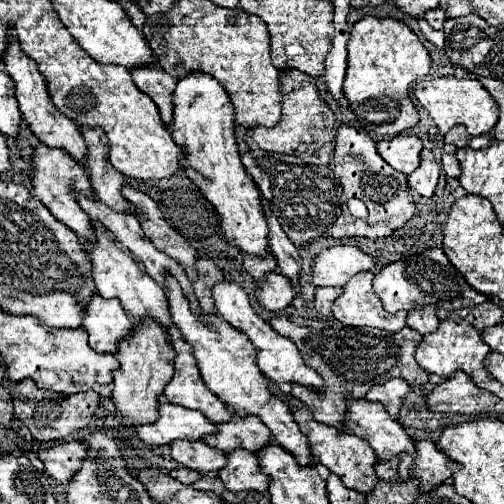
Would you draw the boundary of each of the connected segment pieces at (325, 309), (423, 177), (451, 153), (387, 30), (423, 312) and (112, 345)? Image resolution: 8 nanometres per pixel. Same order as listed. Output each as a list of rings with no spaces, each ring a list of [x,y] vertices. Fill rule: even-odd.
[[[319,287],[315,291],[315,309],[321,313],[321,315],[329,315],[331,313],[331,305],[333,301],[341,295],[341,287]]]
[[[429,149],[421,151],[421,165],[407,177],[411,189],[415,189],[423,197],[431,197],[439,179],[439,165]]]
[[[445,145],[443,155],[441,155],[441,163],[443,163],[445,177],[455,177],[457,179],[461,175],[461,167],[459,167],[459,161],[455,157],[455,151],[457,151],[455,145]]]
[[[363,17],[361,21],[357,21],[351,29],[347,65],[349,67],[343,81],[343,91],[349,99],[349,109],[365,109],[355,113],[363,131],[371,133],[369,125],[381,125],[383,119],[383,125],[391,125],[391,129],[387,131],[395,131],[391,135],[397,135],[419,121],[417,107],[409,99],[409,85],[429,73],[431,59],[419,37],[405,23],[397,19],[377,17]]]
[[[427,305],[423,309],[411,309],[407,315],[407,325],[415,331],[419,331],[421,335],[433,333],[439,325],[439,319],[435,315],[435,305]]]
[[[93,295],[85,309],[83,327],[89,333],[89,345],[97,353],[117,353],[123,339],[131,337],[135,331],[135,321],[123,311],[119,299],[103,299]]]

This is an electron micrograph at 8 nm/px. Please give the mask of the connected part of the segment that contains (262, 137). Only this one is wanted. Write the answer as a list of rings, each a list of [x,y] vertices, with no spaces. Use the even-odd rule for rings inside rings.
[[[285,69],[279,73],[279,91],[283,95],[281,107],[283,115],[275,127],[253,127],[247,129],[243,141],[249,145],[249,149],[265,149],[273,153],[291,153],[307,163],[313,165],[327,165],[333,155],[333,131],[335,131],[335,119],[333,111],[325,105],[325,101],[317,93],[315,79],[297,71],[297,69]],[[285,145],[291,149],[285,149]]]

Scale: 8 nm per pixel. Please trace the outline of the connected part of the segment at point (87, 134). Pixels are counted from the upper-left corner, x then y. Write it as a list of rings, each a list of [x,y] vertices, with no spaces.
[[[81,127],[81,133],[83,133],[83,139],[87,141],[87,149],[89,149],[89,153],[87,153],[87,171],[89,171],[89,181],[91,181],[91,187],[93,187],[95,197],[97,197],[99,201],[107,203],[107,205],[109,205],[111,209],[115,209],[115,211],[139,215],[139,211],[135,211],[135,209],[131,207],[131,203],[127,203],[127,199],[125,199],[123,193],[121,193],[121,189],[123,189],[123,185],[125,185],[125,177],[123,177],[119,171],[115,171],[115,169],[111,167],[111,163],[107,161],[107,159],[109,159],[109,141],[107,141],[105,133],[103,133],[101,129],[91,129],[91,127]]]

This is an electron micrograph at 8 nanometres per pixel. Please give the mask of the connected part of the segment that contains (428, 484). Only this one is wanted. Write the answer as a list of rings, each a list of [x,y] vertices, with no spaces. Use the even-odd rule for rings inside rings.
[[[417,441],[417,455],[401,455],[399,465],[399,477],[401,481],[407,481],[411,477],[419,477],[423,483],[423,491],[431,491],[439,487],[439,483],[447,483],[447,479],[453,477],[455,471],[459,471],[459,463],[453,463],[443,451],[437,449],[433,441]]]

